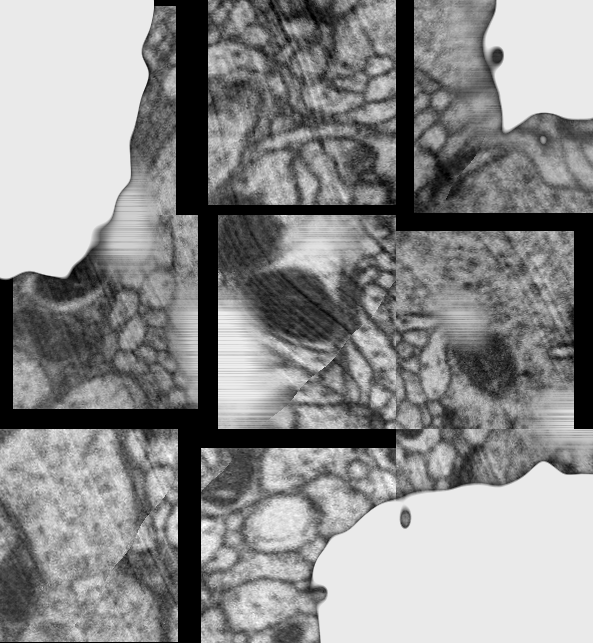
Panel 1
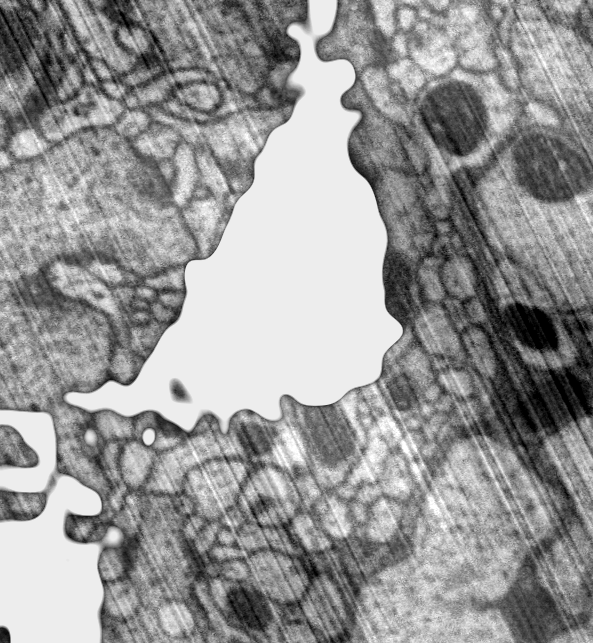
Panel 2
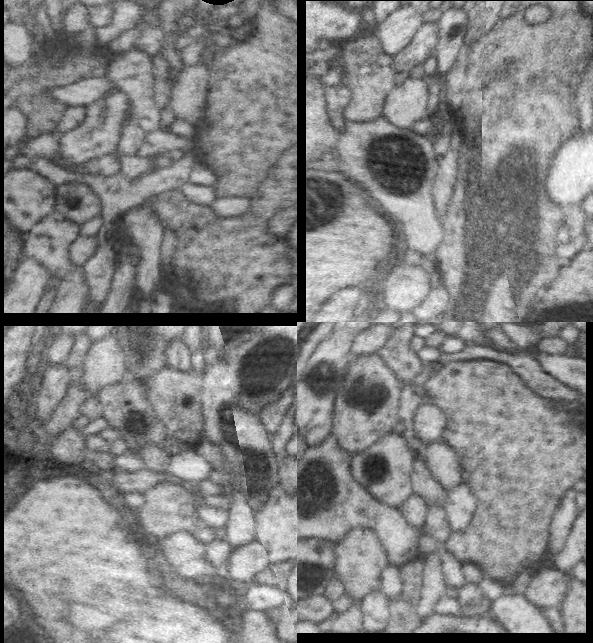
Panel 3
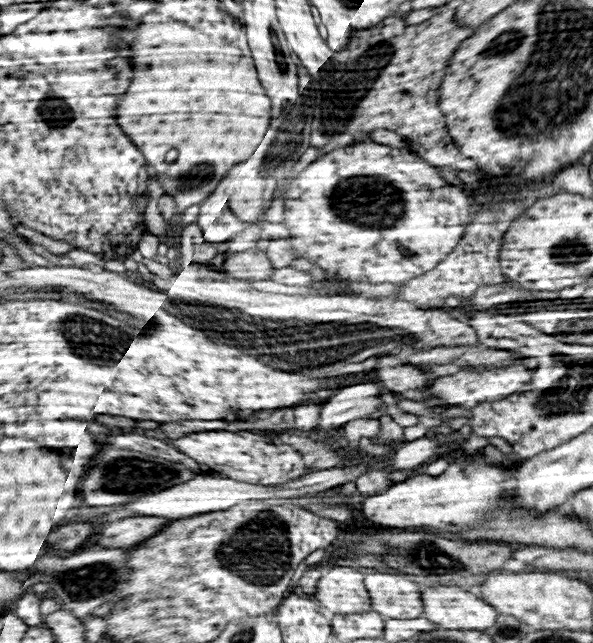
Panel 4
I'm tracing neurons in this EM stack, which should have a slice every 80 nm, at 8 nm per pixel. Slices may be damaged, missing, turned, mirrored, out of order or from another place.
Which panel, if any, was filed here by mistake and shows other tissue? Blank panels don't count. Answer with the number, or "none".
4

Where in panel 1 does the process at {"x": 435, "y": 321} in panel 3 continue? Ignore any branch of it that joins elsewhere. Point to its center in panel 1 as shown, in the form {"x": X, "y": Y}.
{"x": 156, "y": 291}

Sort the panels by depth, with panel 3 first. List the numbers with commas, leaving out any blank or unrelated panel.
3, 2, 1

